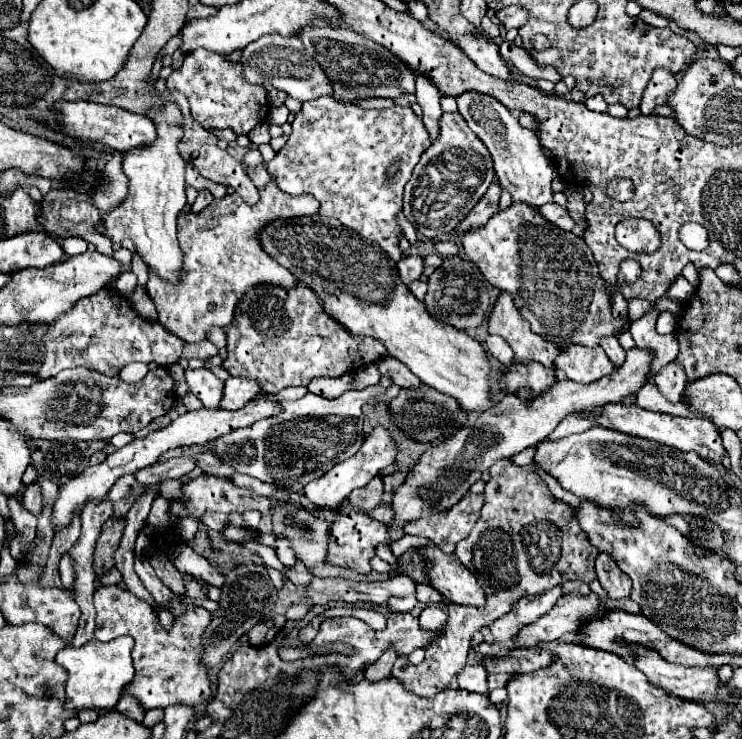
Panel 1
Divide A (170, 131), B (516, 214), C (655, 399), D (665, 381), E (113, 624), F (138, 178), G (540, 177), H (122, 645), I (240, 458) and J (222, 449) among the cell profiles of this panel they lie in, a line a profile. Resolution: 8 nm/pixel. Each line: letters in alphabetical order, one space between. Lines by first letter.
A F
B
C
D
E
G
H
I J

